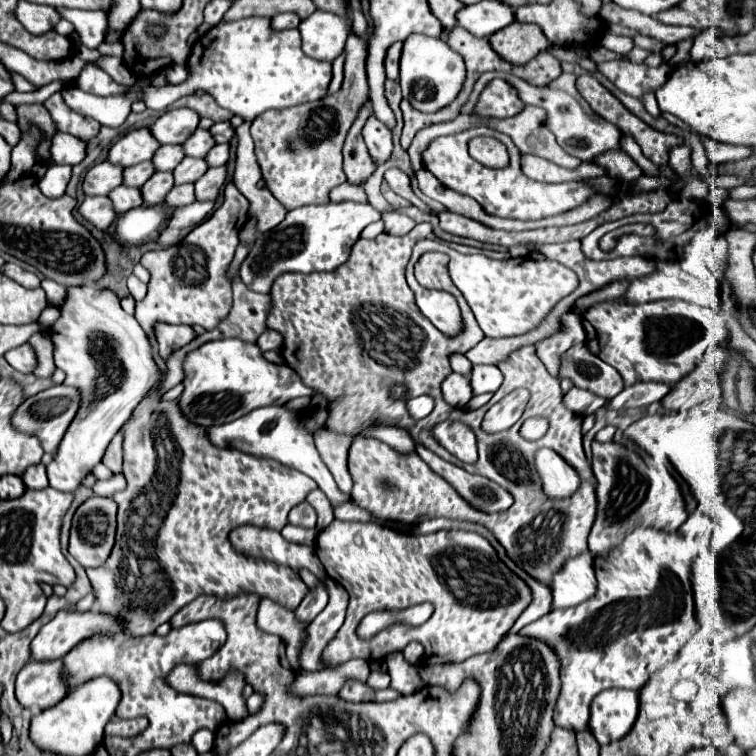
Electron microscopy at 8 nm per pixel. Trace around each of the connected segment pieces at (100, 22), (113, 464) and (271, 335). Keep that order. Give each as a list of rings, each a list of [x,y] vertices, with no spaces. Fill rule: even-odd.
[[[57,9],[57,13],[75,25],[75,33],[81,39],[81,45],[89,49],[97,49],[105,41],[105,11],[73,11],[73,9]]]
[[[121,431],[113,437],[103,463],[113,471],[113,473],[123,473],[123,449],[121,449]]]
[[[267,329],[267,331],[257,339],[257,345],[262,352],[271,351],[271,349],[281,351],[281,335],[277,335],[275,331]]]

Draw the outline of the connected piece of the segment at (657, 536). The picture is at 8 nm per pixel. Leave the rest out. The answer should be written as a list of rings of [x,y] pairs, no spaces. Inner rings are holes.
[[[637,527],[607,557],[595,559],[599,587],[589,601],[567,609],[553,609],[521,629],[521,635],[545,639],[559,653],[563,685],[557,699],[557,725],[575,733],[587,729],[589,701],[597,693],[611,687],[639,691],[649,681],[649,677],[659,667],[673,661],[681,651],[681,645],[685,645],[695,635],[697,619],[691,587],[693,557],[695,549],[687,545],[687,539],[681,533],[665,533],[653,527]]]

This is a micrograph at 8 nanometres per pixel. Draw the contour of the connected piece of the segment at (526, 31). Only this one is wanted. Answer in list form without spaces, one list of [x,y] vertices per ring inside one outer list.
[[[519,21],[493,33],[489,37],[489,43],[505,61],[513,65],[523,65],[549,47],[549,41],[537,25]]]

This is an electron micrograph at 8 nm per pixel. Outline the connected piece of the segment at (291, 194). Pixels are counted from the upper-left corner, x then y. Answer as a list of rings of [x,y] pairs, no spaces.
[[[351,33],[344,53],[347,53],[347,59],[344,62],[343,85],[337,93],[289,109],[265,111],[251,125],[255,155],[263,171],[263,179],[287,211],[311,203],[327,203],[329,191],[345,183],[341,157],[343,141],[357,117],[357,109],[361,109],[361,101],[369,95],[365,73],[365,39]]]

